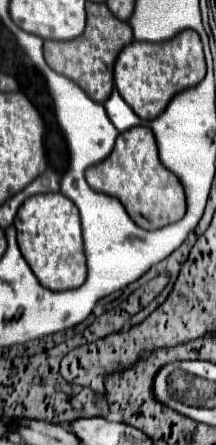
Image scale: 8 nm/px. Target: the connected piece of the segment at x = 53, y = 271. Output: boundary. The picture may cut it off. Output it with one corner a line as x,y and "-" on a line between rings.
62,193
34,195
18,209
16,221
18,247
38,277
38,281
50,291
76,289
86,281
86,257
80,233
80,215
76,205

